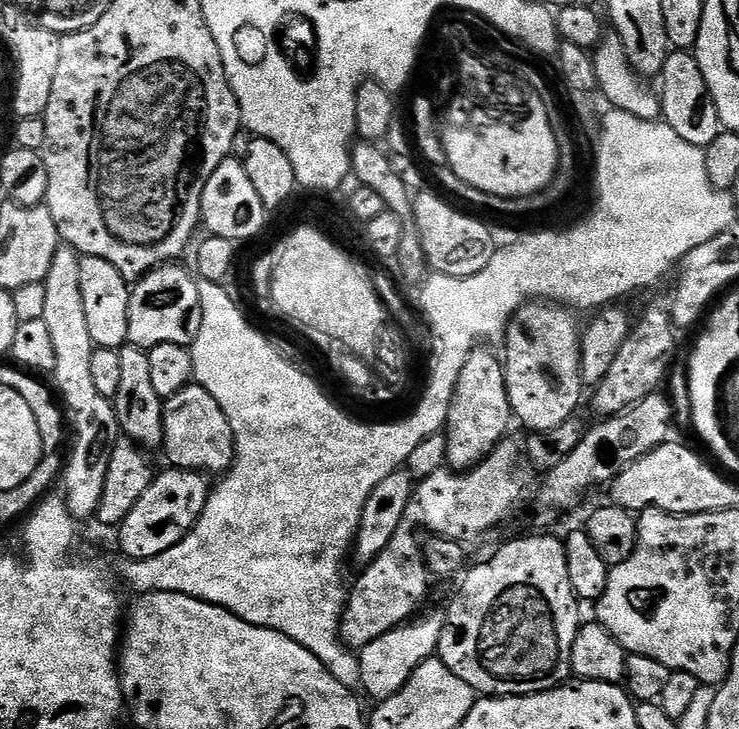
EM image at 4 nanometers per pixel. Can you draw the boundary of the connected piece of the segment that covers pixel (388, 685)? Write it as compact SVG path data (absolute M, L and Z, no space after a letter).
M443 611L422 616L382 634L382 638L370 642L359 653L362 688L365 688L370 695L376 696L375 698L383 698L398 694L398 690L402 690L402 686L406 686L410 674L414 674L416 667L423 660L433 659L438 642L442 638L446 616Z

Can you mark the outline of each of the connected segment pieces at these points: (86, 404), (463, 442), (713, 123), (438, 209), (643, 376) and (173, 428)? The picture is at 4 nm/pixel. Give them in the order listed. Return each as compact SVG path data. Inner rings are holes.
M62 246L54 254L54 262L43 282L46 286L46 314L43 320L54 342L56 365L51 373L56 379L54 388L62 397L63 407L70 417L71 431L72 428L76 431L76 437L70 440L72 453L68 456L68 465L65 463L62 468L62 499L68 505L72 517L78 522L84 522L95 517L98 502L102 502L102 486L106 482L110 454L122 433L116 421L113 401L98 394L90 371L90 354L94 345L86 326L86 305L82 303L80 257L80 253L67 246Z
M478 347L470 354L466 366L462 366L462 374L458 374L456 392L452 395L446 435L448 464L456 470L467 470L483 462L509 435L508 423L514 420L504 381L504 365L501 357L487 347Z
M669 51L663 73L658 80L658 95L663 123L668 124L670 130L678 134L678 138L690 142L690 146L703 149L708 148L710 142L714 142L714 138L718 138L722 130L718 106L710 94L710 86L706 86L706 78L702 78L702 70L691 51Z
M429 190L415 193L412 202L412 220L417 234L420 235L422 250L428 259L428 267L433 273L454 278L466 278L470 274L478 274L490 262L496 253L498 241L492 232L480 220L451 208L440 196Z
M652 308L641 320L635 321L632 335L624 343L622 350L618 350L618 358L614 358L606 378L595 385L596 397L592 404L596 407L597 417L617 416L661 387L660 383L671 370L672 359L676 356L676 332L678 333L677 325L665 309L663 312L660 308Z
M195 382L164 401L164 442L162 452L168 455L167 463L174 468L191 472L223 474L231 468L236 457L234 434L222 406L214 402L214 394Z

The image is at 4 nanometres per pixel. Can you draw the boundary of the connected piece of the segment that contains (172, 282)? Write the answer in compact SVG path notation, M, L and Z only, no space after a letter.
M176 262L161 264L131 285L128 307L129 344L147 350L166 342L174 342L174 346L187 348L198 338L198 330L202 326L202 306L198 298L197 277L180 266Z

